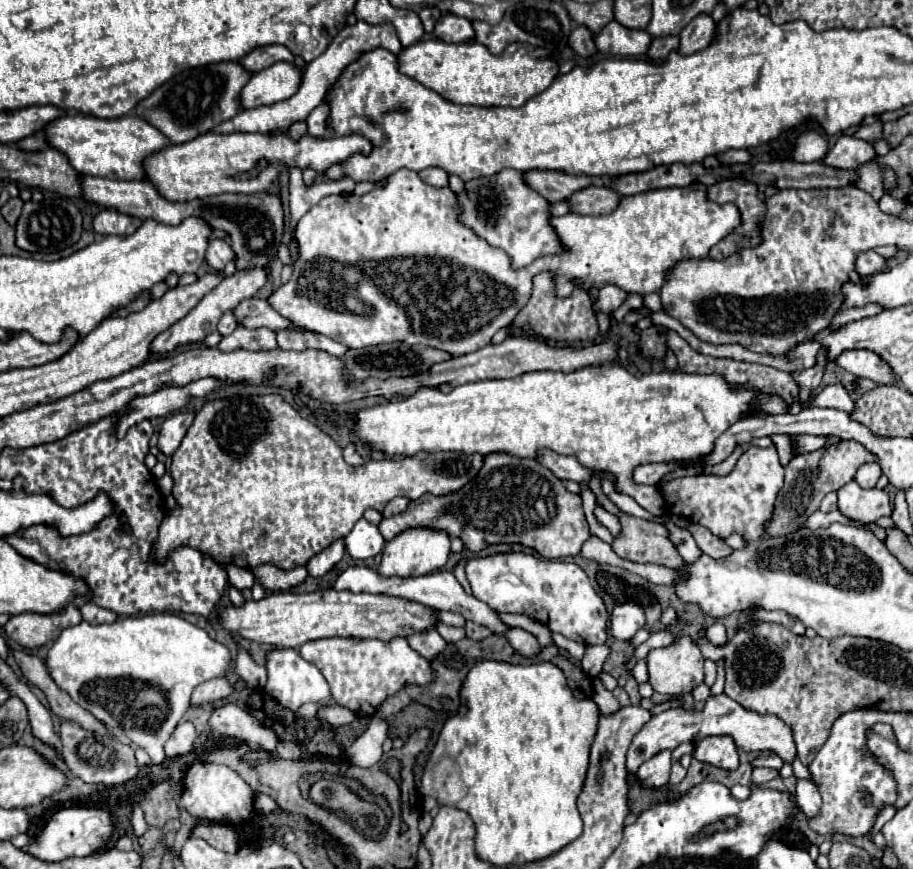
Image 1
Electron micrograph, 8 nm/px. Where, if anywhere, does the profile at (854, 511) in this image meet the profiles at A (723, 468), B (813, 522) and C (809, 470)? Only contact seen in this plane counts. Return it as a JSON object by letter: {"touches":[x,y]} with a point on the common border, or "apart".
{"A":"apart","B":{"touches":[848,517]},"C":{"touches":[844,484]}}

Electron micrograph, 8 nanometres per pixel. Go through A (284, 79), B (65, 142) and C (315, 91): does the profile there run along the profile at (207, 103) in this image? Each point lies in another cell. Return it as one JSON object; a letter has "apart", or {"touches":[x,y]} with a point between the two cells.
{"A":{"touches":[241,90]},"B":{"touches":[153,126]},"C":{"touches":[225,121]}}

